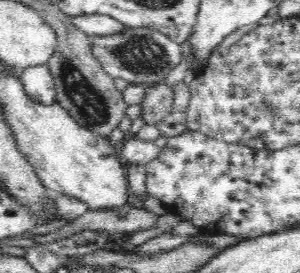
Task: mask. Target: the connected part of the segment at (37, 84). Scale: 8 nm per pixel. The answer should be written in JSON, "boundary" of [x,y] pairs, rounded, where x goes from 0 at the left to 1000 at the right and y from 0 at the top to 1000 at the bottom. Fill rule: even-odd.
{"boundary":[[[163,231],[93,245],[63,260],[80,333],[117,374],[150,388],[187,381],[183,300],[167,264]]]}

